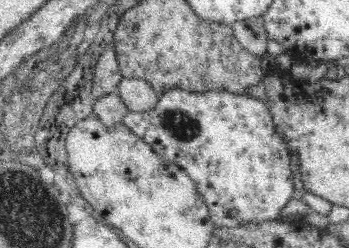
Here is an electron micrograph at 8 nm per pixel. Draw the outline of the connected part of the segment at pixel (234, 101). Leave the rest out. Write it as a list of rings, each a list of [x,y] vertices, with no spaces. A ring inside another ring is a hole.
[[[175,88],[159,96],[152,109],[126,113],[122,124],[150,144],[154,152],[182,167],[194,180],[216,228],[237,228],[249,221],[262,223],[280,219],[280,211],[294,197],[288,144],[274,130],[272,119],[267,103],[250,95],[226,91],[188,92]]]

